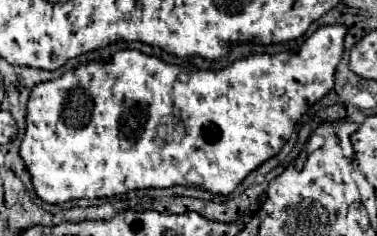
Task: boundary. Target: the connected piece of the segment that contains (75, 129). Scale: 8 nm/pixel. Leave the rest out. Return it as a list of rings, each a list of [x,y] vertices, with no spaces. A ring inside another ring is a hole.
[[[340,24],[336,26],[322,26],[318,28],[297,52],[287,51],[276,54],[276,56],[268,56],[268,54],[252,54],[246,60],[238,60],[232,66],[228,66],[226,70],[220,72],[208,72],[194,68],[193,66],[180,66],[166,64],[160,58],[154,56],[146,56],[138,50],[120,50],[114,54],[114,58],[108,64],[86,64],[86,66],[78,66],[70,72],[66,72],[64,76],[60,76],[58,80],[52,82],[40,82],[32,88],[28,106],[26,106],[26,136],[20,144],[20,156],[24,160],[24,164],[28,166],[28,172],[32,174],[32,184],[36,188],[38,198],[42,198],[44,202],[50,204],[62,204],[68,200],[76,200],[76,198],[110,198],[116,194],[124,194],[128,190],[140,190],[140,188],[170,188],[176,184],[188,184],[188,186],[202,186],[204,190],[210,190],[214,194],[230,194],[236,190],[236,186],[252,172],[256,170],[262,162],[266,162],[268,158],[276,156],[280,152],[280,148],[284,146],[284,142],[290,138],[296,122],[300,120],[300,116],[308,110],[310,104],[314,104],[316,100],[320,100],[322,96],[326,96],[332,86],[334,86],[334,72],[336,66],[340,62],[342,50],[344,50],[344,36],[346,36],[346,28],[340,28]],[[181,67],[189,67],[191,73],[188,76],[180,74]],[[188,174],[196,174],[196,180],[190,180]]]

